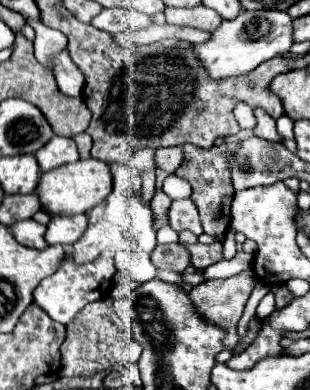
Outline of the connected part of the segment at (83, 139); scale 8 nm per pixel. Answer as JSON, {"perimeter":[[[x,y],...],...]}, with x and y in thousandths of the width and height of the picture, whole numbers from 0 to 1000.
{"perimeter":[[[265,338],[265,344],[239,349],[239,359],[245,359],[245,369],[252,369],[252,390],[258,390],[258,405],[290,405],[297,354],[290,354],[277,338]]]}

